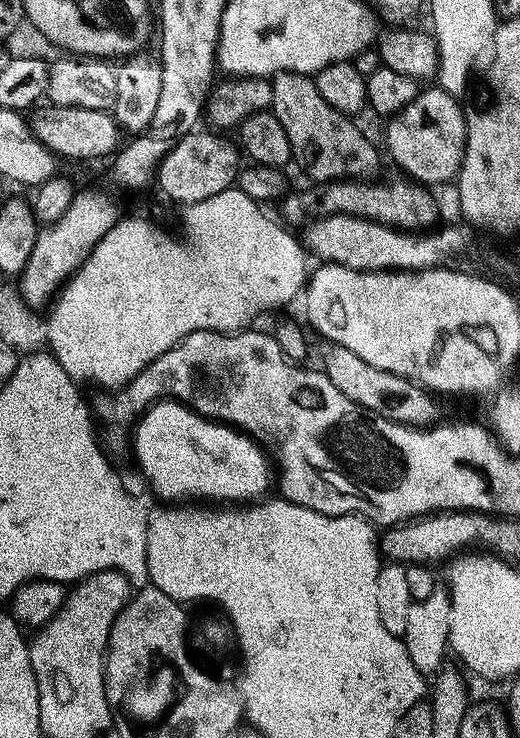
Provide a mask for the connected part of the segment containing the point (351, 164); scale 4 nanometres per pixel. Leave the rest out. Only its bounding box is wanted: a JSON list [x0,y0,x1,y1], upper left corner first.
[271,72,380,182]

